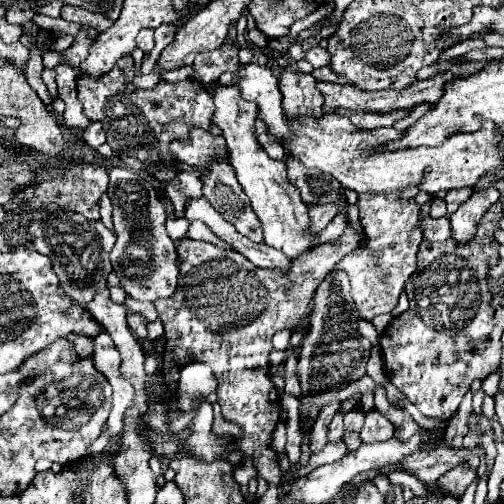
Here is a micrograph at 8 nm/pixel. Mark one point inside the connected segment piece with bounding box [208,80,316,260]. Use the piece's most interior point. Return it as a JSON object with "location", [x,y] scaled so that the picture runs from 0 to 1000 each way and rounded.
{"location":[550,403]}

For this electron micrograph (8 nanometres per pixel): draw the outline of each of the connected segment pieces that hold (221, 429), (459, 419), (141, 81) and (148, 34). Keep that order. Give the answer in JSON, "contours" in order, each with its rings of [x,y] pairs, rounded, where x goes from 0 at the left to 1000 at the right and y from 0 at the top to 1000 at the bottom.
{"contours":[[[[433,798],[425,802],[425,853],[429,853],[429,861],[460,861],[464,869],[480,869],[484,865],[484,853],[472,841],[464,841],[464,837],[456,837],[456,833],[448,833],[440,825]]],[[[929,778],[921,786],[921,798],[913,802],[913,813],[909,821],[893,833],[889,849],[885,849],[885,861],[881,861],[881,877],[893,885],[893,889],[913,889],[917,885],[917,869],[925,865],[929,857],[929,825],[937,821],[937,778]]],[[[302,143],[302,147],[294,147],[294,151],[270,151],[270,155],[266,155],[266,171],[282,175],[282,179],[302,179],[317,159],[321,159],[317,147]]],[[[282,60],[282,63],[274,67],[270,83],[274,83],[274,95],[294,107],[294,103],[306,95],[306,60]]]]}

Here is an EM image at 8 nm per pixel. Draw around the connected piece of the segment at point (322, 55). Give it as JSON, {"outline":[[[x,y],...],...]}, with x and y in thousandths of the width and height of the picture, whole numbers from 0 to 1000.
{"outline":[[[627,91],[623,99],[615,99],[615,103],[607,103],[607,111],[603,111],[623,135],[639,135],[639,131],[651,131],[655,127],[655,107],[651,107],[651,99],[643,99],[643,95],[635,95],[635,91]]]}

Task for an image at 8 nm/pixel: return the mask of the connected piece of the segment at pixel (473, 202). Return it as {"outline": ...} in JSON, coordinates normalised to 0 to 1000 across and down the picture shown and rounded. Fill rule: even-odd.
{"outline":[[[984,373],[940,377],[937,389],[921,405],[913,405],[913,413],[893,429],[901,476],[929,480],[929,472],[937,472],[937,464],[944,460],[944,444],[952,440],[952,433],[964,425],[964,417],[976,405],[988,401],[988,393],[992,385]]]}

